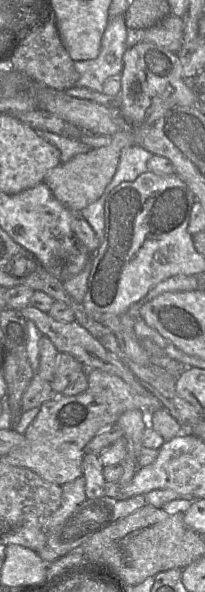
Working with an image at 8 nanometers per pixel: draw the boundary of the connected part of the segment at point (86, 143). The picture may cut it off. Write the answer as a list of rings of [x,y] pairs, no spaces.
[[[48,131],[36,132],[59,150],[61,163],[67,162],[74,156],[85,153],[90,149],[107,146],[111,142],[111,138],[109,137],[92,137],[81,135],[79,138],[75,138]]]

